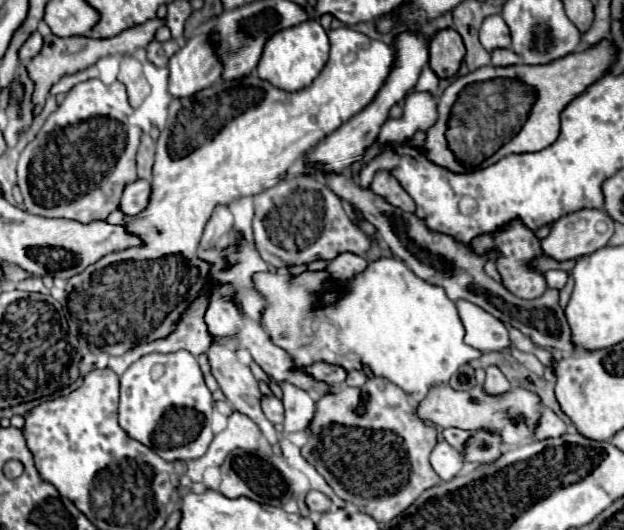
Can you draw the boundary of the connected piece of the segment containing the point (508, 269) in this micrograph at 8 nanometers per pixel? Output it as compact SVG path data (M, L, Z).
M509 222L509 226L505 226L505 230L497 230L497 234L481 234L481 236L473 238L471 250L479 256L485 256L493 250L497 252L495 264L497 264L497 270L501 274L501 282L517 298L525 298L525 300L539 298L547 290L545 276L539 270L529 266L529 262L533 258L543 256L541 254L541 238L537 238L535 232L529 230L527 226L521 226L521 222Z

